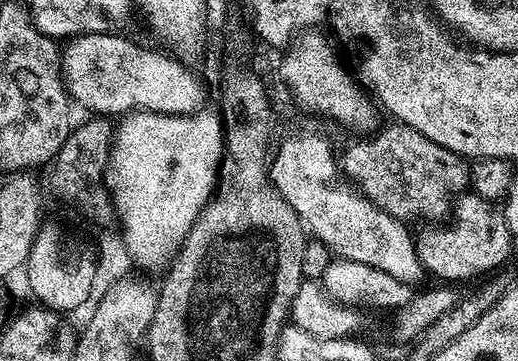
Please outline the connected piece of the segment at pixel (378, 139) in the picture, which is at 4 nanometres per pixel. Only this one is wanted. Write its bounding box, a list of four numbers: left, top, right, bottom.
[342,125,468,220]

